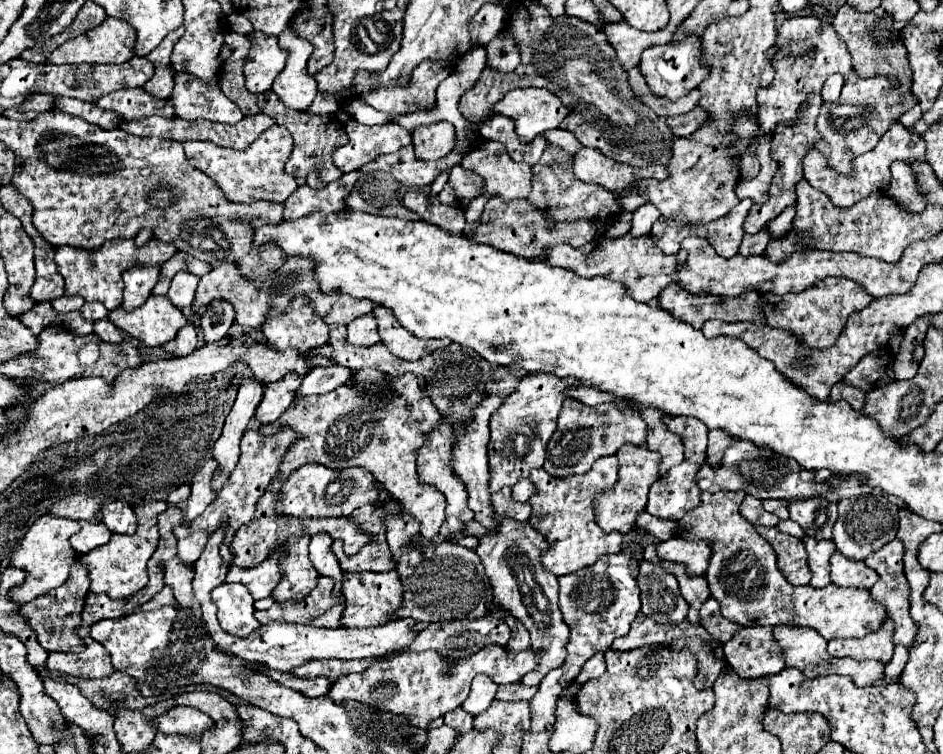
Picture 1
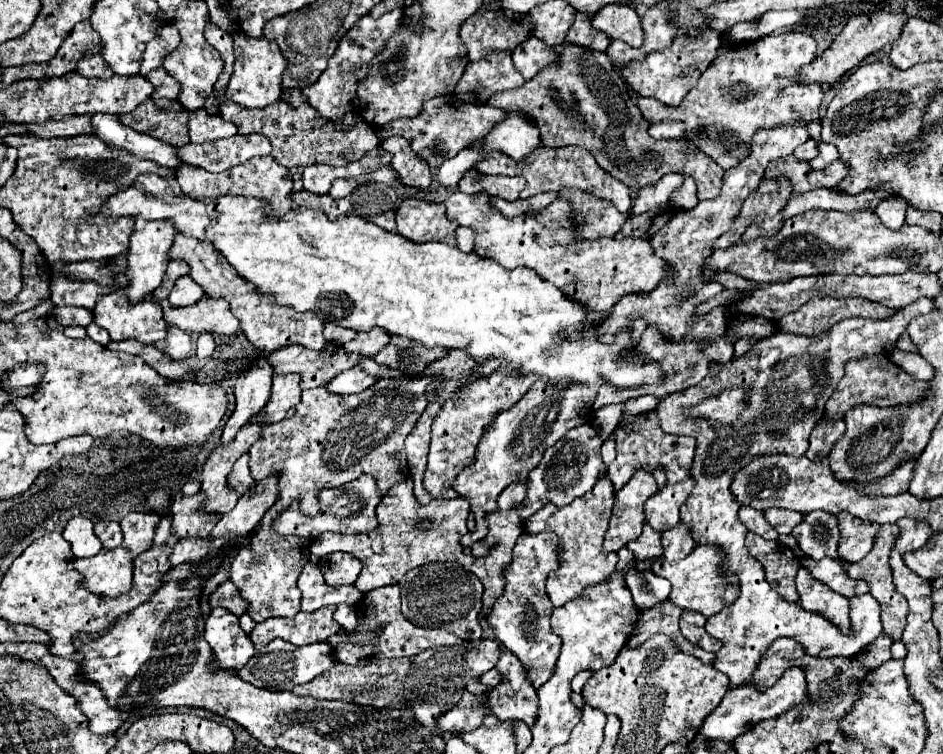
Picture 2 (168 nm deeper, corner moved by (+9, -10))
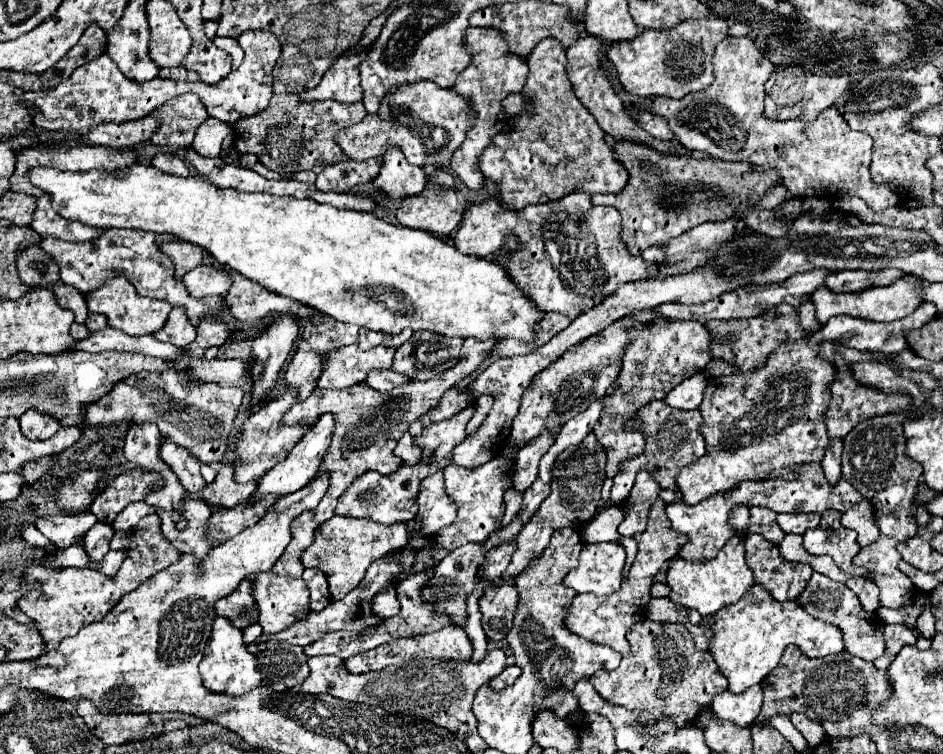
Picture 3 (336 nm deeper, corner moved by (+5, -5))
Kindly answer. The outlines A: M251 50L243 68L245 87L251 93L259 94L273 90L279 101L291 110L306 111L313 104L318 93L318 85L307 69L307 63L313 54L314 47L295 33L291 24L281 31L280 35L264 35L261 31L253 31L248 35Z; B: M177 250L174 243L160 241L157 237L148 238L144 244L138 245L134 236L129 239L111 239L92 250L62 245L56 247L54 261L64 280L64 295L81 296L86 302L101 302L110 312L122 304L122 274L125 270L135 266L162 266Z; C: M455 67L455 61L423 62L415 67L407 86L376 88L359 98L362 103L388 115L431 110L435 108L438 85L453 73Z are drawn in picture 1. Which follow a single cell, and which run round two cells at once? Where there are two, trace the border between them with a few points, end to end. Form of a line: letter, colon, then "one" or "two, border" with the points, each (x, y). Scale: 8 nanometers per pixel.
A: two, border (277, 36), (277, 44), (287, 52), (287, 56), (283, 68), (272, 82), (271, 89)
B: one
C: one

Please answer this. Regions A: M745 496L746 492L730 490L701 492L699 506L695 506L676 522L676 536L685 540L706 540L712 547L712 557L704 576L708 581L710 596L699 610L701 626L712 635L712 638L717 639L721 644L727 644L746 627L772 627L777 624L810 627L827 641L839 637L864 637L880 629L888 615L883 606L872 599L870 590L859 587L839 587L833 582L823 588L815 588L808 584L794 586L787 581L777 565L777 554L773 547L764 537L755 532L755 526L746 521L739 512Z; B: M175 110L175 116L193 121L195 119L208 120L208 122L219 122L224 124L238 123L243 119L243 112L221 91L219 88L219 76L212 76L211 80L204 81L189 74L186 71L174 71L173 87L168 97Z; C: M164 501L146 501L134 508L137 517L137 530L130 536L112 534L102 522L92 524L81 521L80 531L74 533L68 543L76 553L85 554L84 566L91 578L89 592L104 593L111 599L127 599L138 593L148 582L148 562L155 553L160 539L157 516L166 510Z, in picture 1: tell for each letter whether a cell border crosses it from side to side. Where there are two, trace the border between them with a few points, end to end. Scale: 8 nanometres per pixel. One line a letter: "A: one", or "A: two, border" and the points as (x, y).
A: two, border (709, 596), (715, 599), (720, 612), (725, 617), (731, 621), (739, 622), (744, 627)
B: one
C: two, border (112, 534), (108, 541), (96, 546), (85, 554)

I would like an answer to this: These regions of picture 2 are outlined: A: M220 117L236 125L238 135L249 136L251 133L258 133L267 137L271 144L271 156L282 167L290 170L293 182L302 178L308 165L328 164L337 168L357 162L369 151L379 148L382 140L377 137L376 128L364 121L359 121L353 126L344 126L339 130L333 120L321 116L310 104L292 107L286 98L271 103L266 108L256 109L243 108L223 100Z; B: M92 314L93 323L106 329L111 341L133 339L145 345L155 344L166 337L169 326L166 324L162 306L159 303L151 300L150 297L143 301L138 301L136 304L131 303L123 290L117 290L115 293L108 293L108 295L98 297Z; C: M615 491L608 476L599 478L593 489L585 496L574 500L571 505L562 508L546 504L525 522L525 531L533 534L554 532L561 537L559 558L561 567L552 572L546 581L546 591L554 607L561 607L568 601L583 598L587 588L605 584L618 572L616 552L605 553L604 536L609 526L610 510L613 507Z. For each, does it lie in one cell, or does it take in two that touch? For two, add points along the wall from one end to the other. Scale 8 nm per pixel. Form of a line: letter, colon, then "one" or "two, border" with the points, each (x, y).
A: one
B: one
C: one

